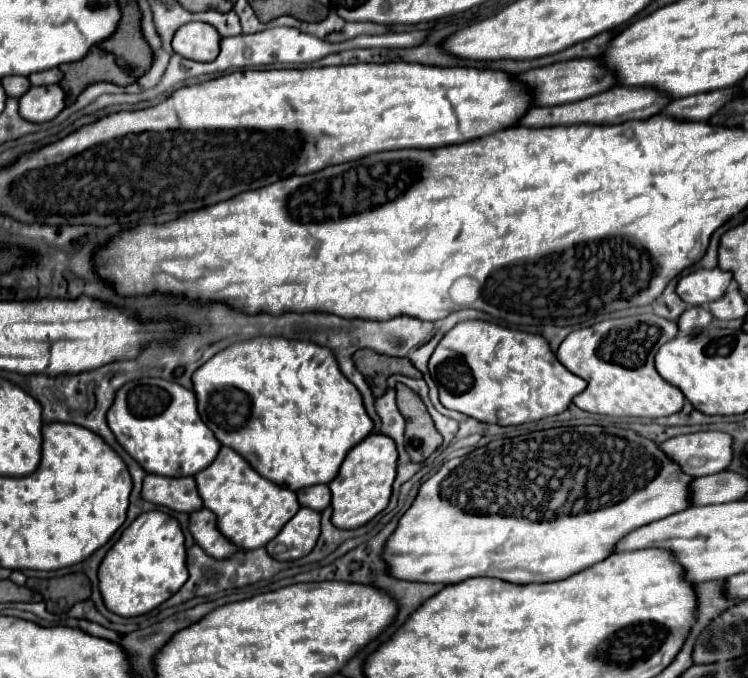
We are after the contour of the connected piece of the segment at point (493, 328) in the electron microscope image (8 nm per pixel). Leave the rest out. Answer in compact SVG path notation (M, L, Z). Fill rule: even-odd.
M491 321L457 323L433 351L429 371L439 387L439 399L447 409L455 409L477 421L495 425L521 425L563 413L573 397L587 387L581 377L573 375L557 361L543 335L501 327Z

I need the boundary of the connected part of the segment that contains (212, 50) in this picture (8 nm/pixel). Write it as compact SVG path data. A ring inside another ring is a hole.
M187 23L173 37L173 51L185 59L193 61L213 61L219 53L221 35L213 25L205 23Z

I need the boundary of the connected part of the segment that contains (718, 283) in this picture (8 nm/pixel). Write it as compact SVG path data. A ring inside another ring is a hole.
M719 267L699 269L699 271L693 271L679 279L677 295L689 305L703 307L705 303L711 303L711 301L723 297L729 283L731 283L731 273L721 271Z

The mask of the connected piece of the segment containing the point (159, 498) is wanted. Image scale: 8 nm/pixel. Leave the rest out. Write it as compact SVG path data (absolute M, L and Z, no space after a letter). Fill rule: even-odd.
M147 475L143 479L143 499L169 507L181 513L193 513L203 507L203 501L197 491L197 483L193 477L161 477Z

